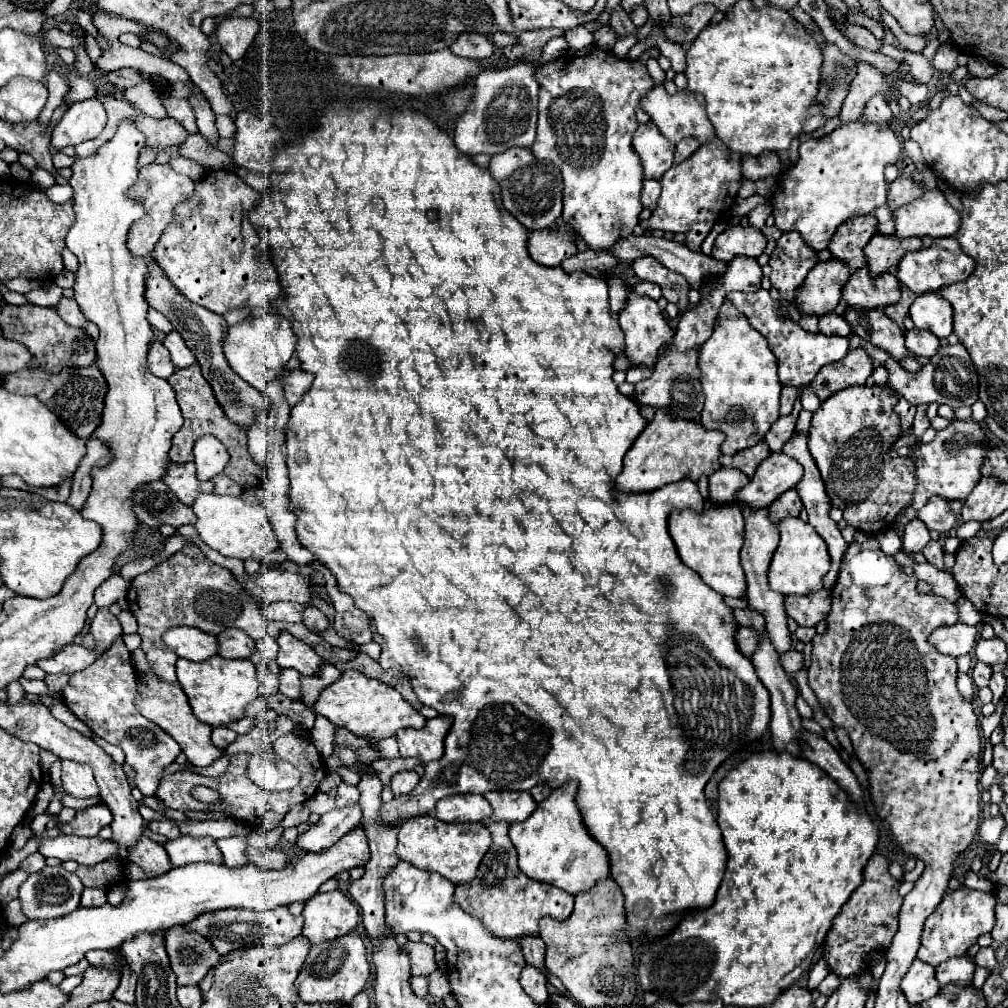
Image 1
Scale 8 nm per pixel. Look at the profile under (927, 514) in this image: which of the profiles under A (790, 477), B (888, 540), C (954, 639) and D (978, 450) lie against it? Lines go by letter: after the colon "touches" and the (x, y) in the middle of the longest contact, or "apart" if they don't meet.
A: apart
B: apart
C: apart
D: touches (929, 499)

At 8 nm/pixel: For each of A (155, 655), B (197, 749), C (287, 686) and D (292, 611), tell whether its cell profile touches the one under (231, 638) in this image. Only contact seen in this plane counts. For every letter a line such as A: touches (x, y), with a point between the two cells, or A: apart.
A: touches (239, 629)
B: apart
C: apart
D: apart

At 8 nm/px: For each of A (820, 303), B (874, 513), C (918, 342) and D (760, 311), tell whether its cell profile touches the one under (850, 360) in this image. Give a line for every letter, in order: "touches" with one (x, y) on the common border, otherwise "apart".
A: apart
B: touches (843, 388)
C: apart
D: touches (827, 364)

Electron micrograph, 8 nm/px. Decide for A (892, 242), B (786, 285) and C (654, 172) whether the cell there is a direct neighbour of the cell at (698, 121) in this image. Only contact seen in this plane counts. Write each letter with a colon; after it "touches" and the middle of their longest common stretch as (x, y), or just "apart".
A: apart
B: apart
C: touches (662, 133)

